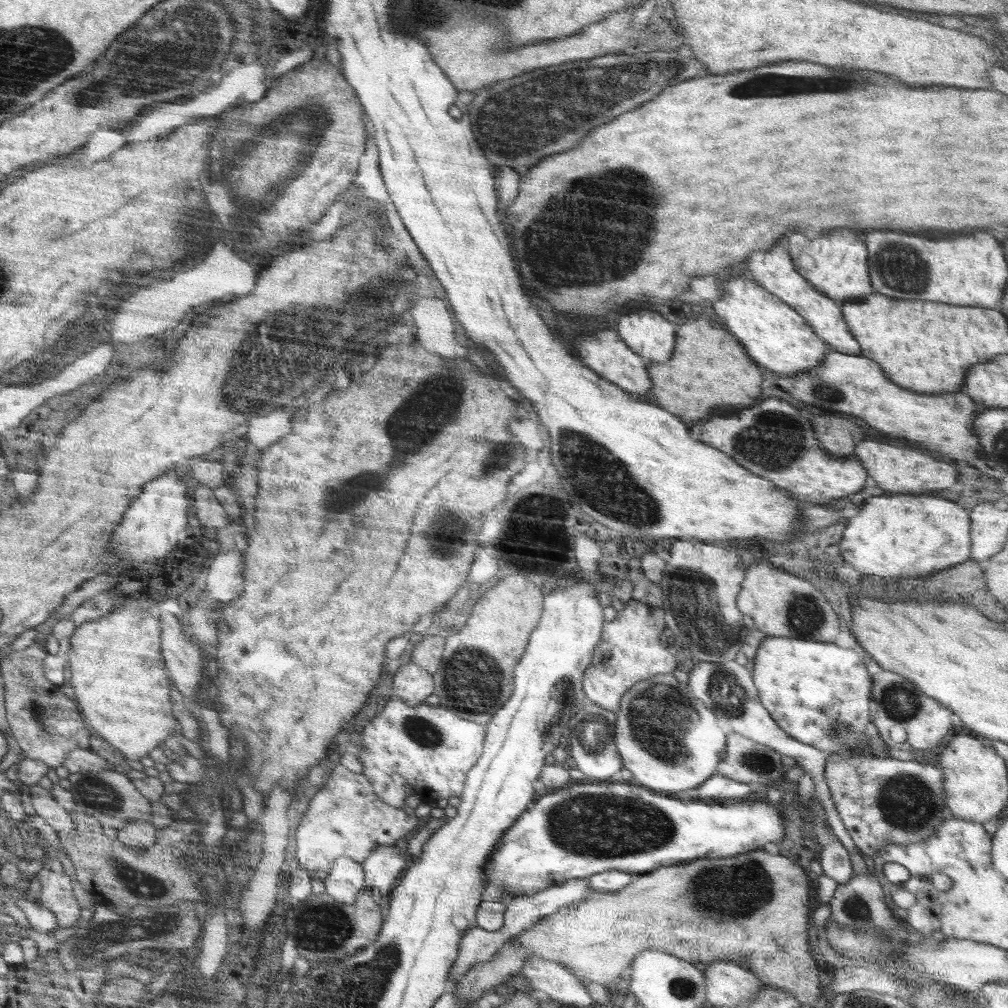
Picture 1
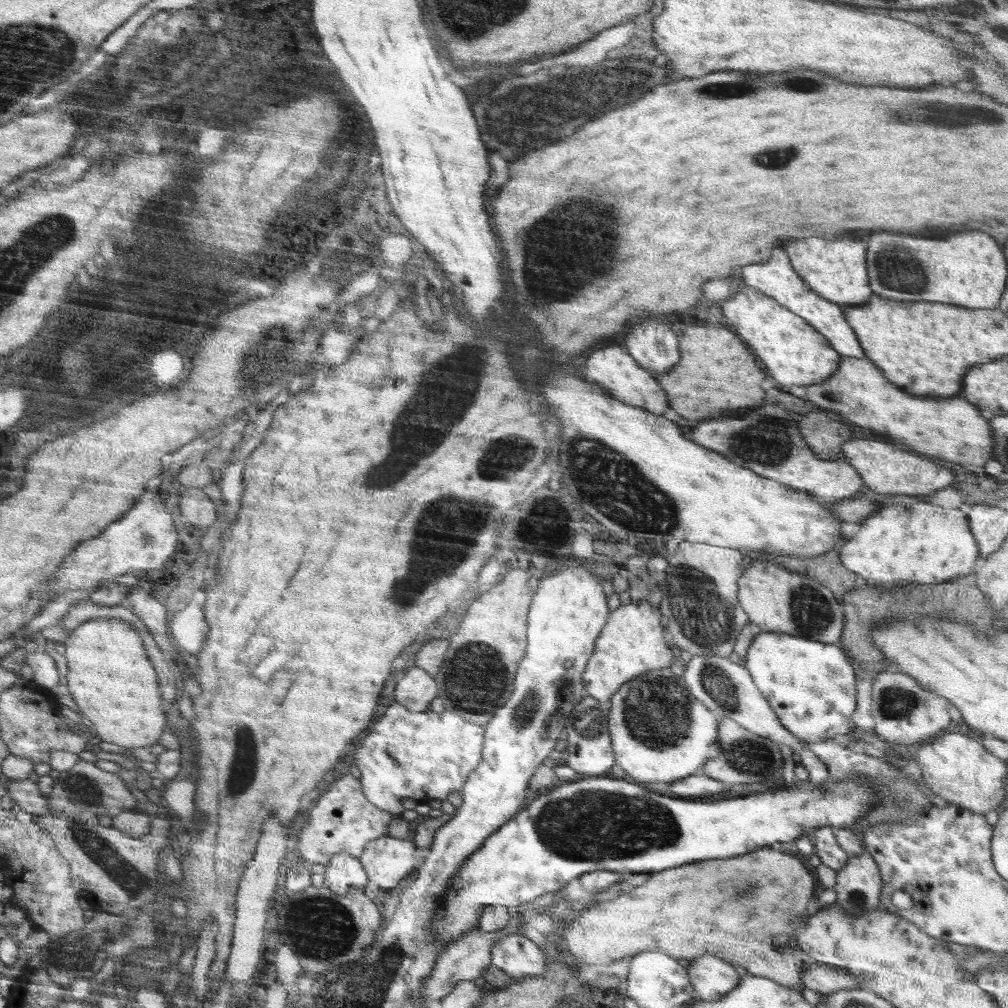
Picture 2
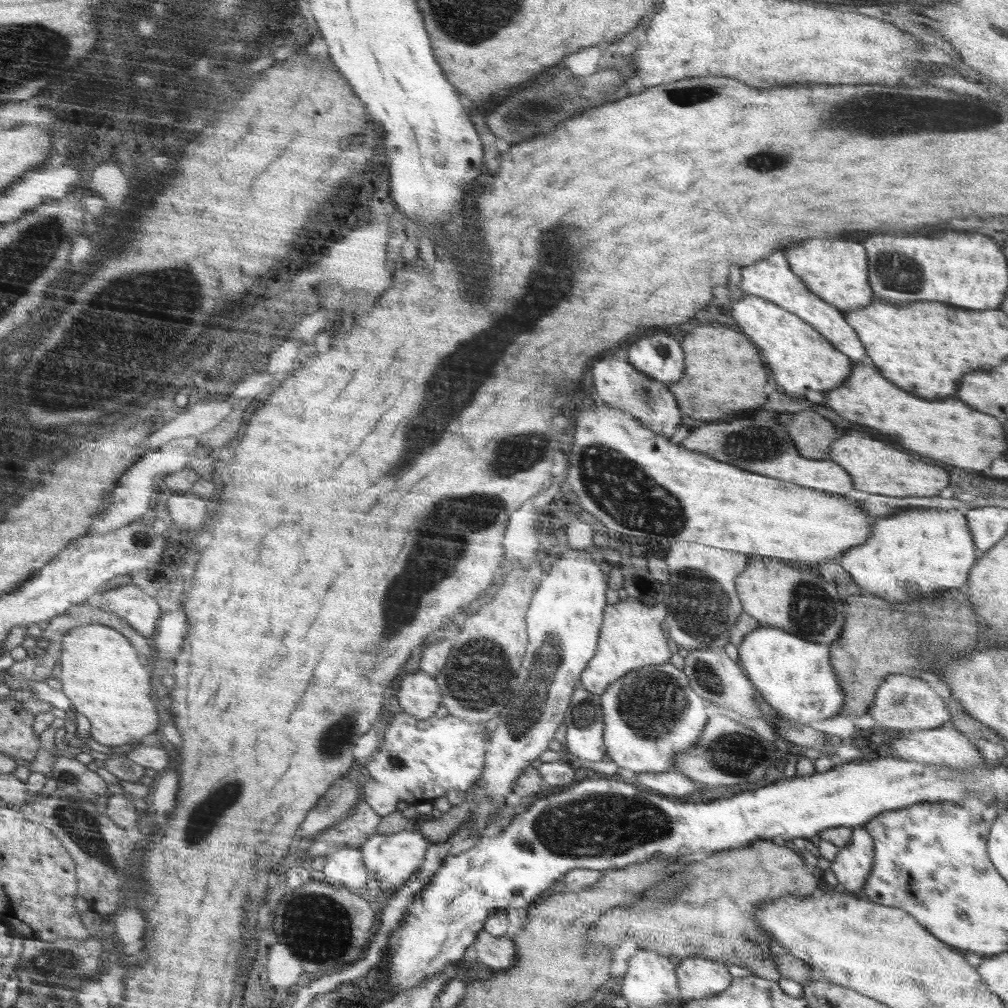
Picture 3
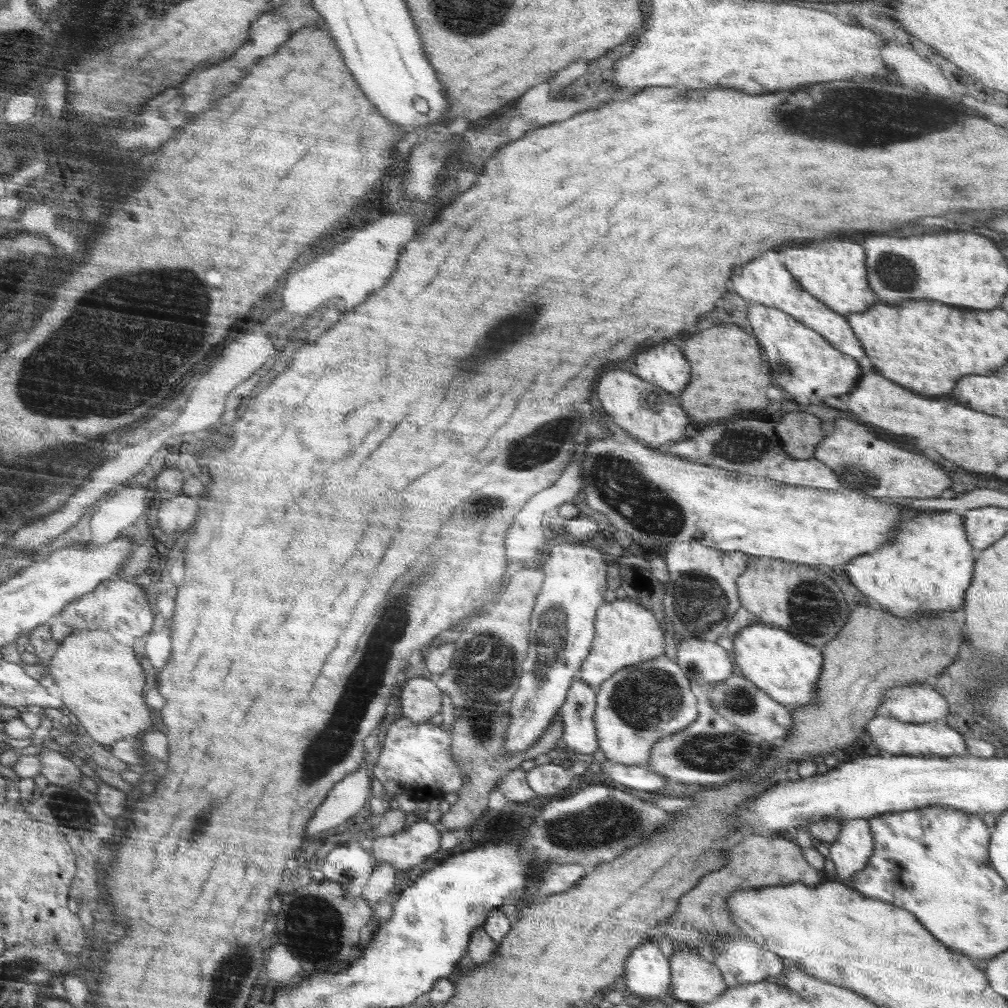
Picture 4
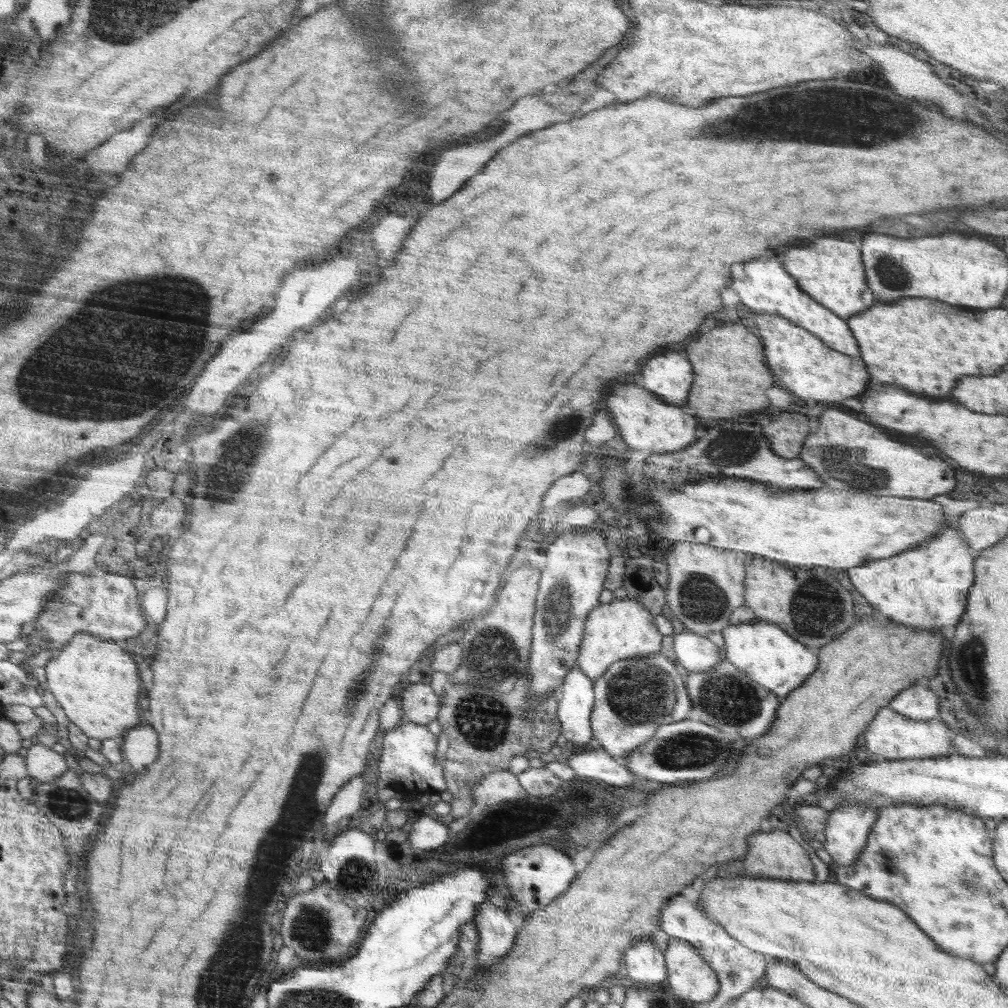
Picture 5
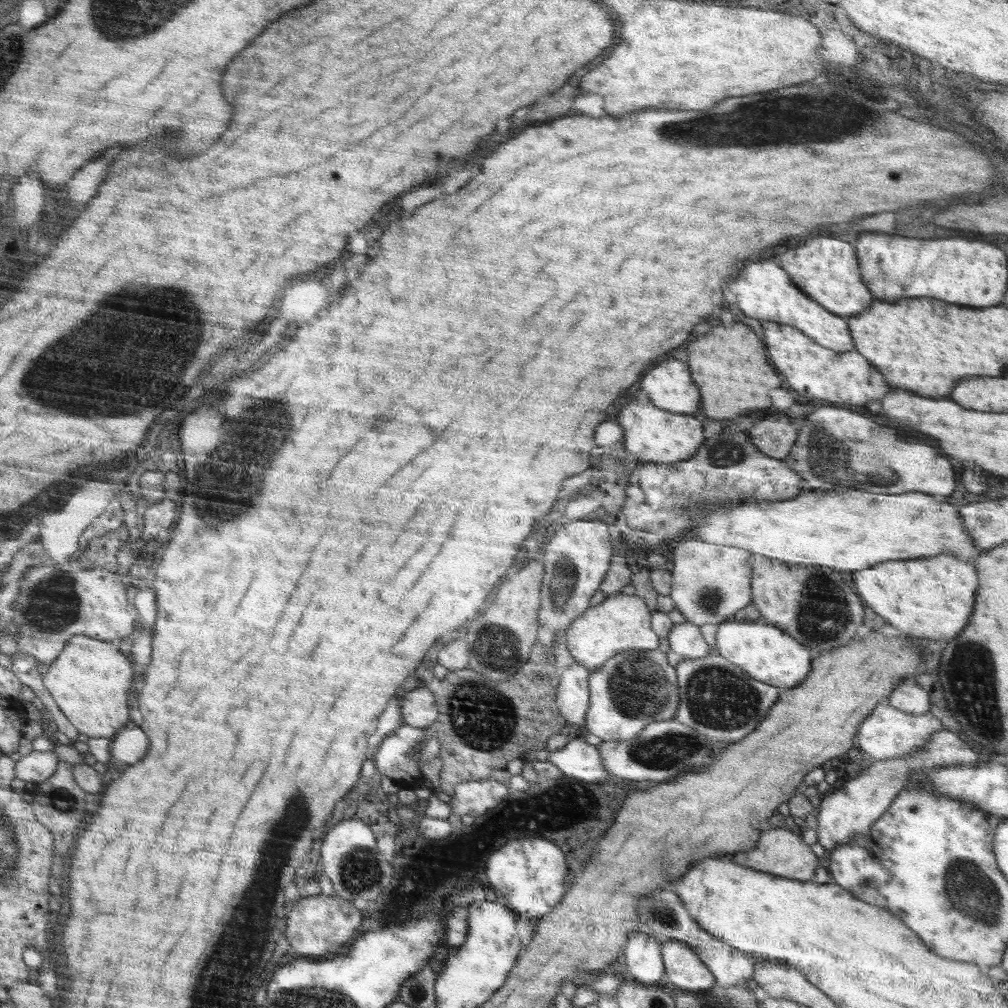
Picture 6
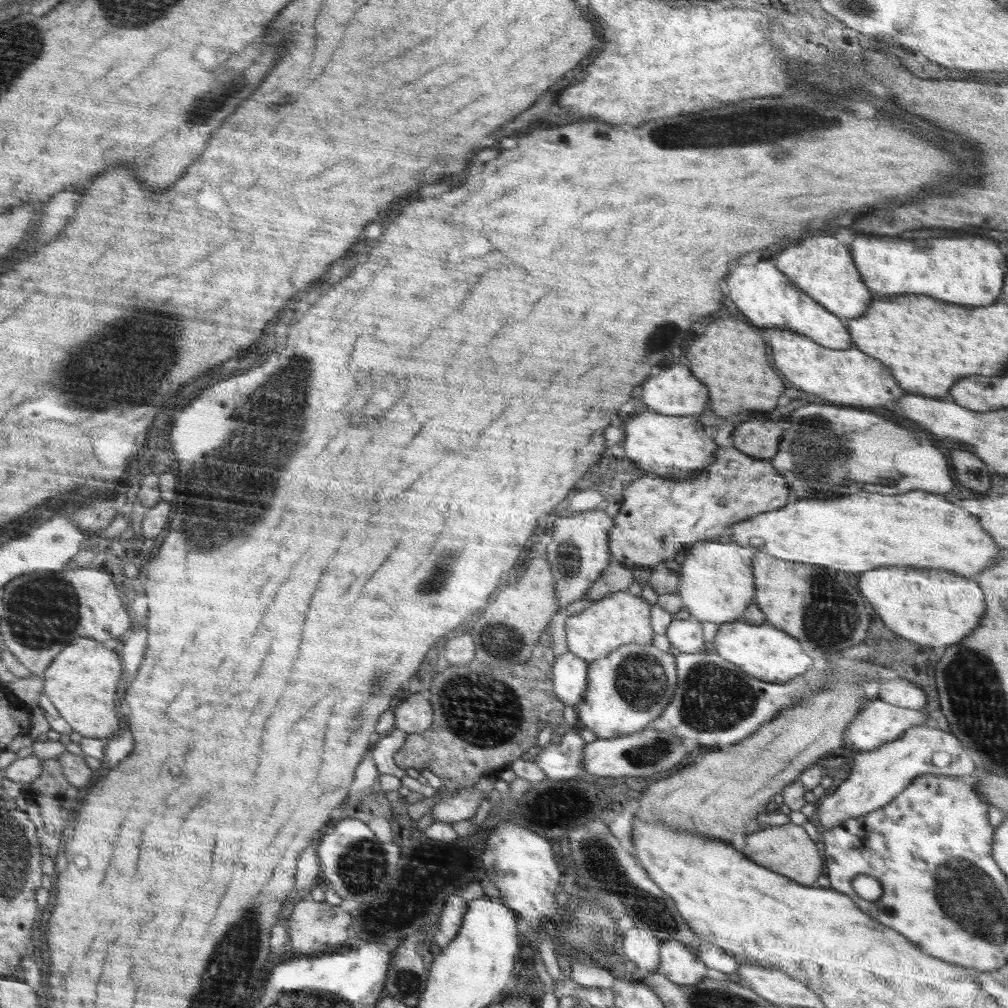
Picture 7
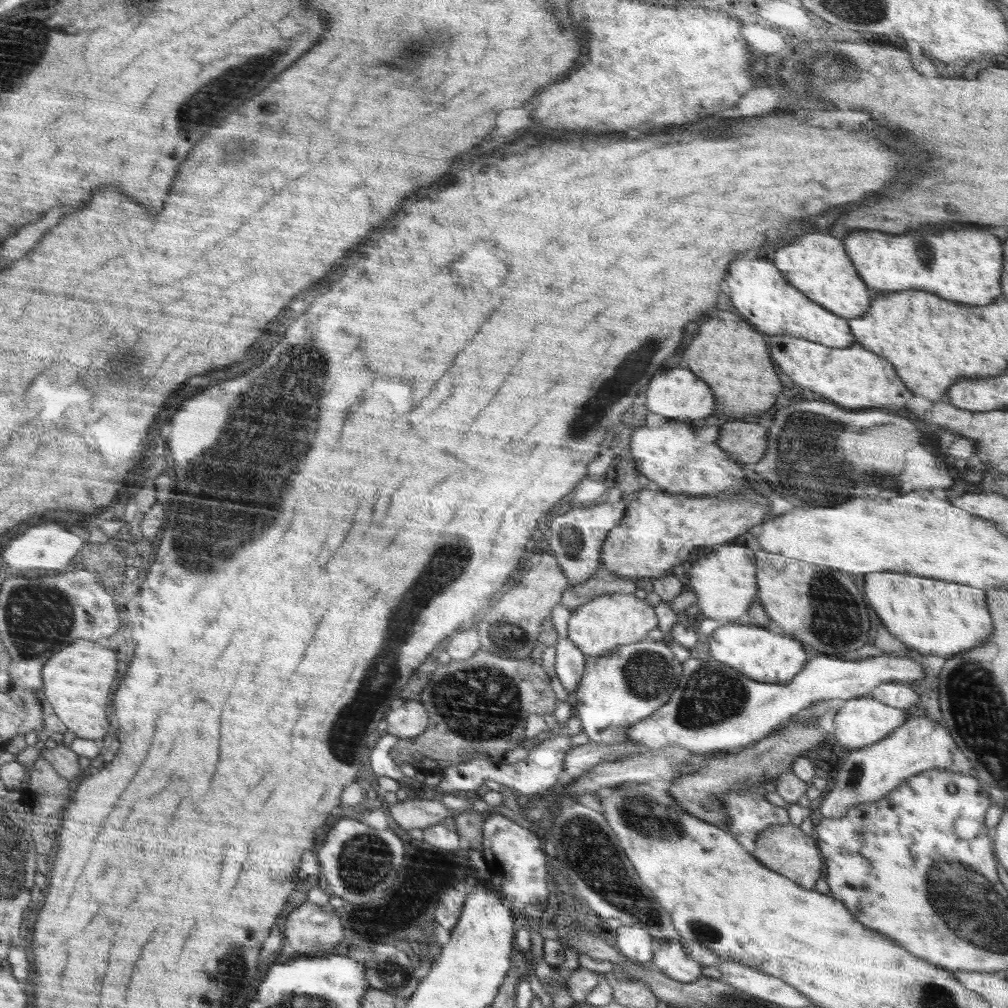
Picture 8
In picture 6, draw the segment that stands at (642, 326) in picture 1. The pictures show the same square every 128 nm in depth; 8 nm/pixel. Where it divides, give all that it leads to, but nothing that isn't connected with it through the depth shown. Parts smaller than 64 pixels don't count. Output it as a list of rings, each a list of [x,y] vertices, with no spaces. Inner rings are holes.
[[[668,358],[656,364],[640,380],[650,403],[671,413],[694,412],[698,408],[698,390],[692,384],[688,364],[676,358]]]

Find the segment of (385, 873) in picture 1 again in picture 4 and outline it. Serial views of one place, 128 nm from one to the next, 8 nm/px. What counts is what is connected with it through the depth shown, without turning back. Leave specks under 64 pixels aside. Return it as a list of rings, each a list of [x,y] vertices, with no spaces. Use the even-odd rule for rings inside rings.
[[[425,820],[396,834],[371,839],[367,848],[374,860],[388,862],[398,876],[435,856],[440,849],[440,837],[440,830]]]

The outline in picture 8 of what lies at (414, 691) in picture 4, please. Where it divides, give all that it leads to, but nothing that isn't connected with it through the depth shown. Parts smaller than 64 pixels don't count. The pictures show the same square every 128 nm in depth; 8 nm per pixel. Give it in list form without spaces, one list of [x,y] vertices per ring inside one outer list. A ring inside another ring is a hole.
[[[408,700],[406,704],[397,702],[385,719],[388,721],[386,732],[401,739],[414,738],[422,734],[428,726],[428,712],[420,700]]]

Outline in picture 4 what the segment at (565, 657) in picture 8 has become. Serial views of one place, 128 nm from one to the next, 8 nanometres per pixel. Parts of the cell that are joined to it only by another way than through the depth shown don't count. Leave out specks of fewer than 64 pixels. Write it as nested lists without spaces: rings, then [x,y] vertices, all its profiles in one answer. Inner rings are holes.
[[[577,679],[572,682],[566,702],[559,710],[562,720],[562,738],[568,747],[580,754],[593,755],[599,744],[594,725],[596,689]]]

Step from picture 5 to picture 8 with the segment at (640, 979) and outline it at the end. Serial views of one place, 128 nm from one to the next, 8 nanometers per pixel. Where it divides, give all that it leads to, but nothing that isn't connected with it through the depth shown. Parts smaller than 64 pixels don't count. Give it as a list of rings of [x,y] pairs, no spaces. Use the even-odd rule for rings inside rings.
[[[620,926],[611,932],[610,939],[615,947],[628,960],[644,965],[652,961],[655,952],[655,940],[640,927]]]

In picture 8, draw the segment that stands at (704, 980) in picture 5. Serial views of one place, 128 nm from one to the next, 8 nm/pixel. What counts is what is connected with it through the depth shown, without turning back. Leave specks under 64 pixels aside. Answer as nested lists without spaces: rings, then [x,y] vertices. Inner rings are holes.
[[[680,939],[655,941],[654,968],[678,982],[694,982],[702,976],[702,965],[694,960]]]

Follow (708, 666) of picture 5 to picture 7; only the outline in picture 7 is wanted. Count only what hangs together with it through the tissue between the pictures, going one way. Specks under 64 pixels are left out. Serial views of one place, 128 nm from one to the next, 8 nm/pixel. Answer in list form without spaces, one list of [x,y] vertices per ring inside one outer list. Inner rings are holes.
[[[692,616],[687,620],[672,619],[664,637],[681,653],[699,653],[705,648],[701,622]]]

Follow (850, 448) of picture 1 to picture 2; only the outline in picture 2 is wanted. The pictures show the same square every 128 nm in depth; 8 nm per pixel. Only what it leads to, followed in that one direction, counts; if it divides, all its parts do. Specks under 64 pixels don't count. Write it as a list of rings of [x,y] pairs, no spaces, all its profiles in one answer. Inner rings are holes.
[[[805,414],[803,417],[797,417],[797,425],[806,445],[821,459],[841,459],[842,444],[854,439],[848,425],[822,414]]]

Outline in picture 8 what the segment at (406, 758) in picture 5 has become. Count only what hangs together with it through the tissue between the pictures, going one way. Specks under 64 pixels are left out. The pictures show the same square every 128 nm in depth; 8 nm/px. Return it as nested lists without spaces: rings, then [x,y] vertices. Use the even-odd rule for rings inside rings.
[[[386,733],[381,735],[376,746],[368,752],[370,758],[370,768],[378,777],[388,776],[399,782],[405,782],[405,776],[394,756],[395,745],[401,740],[400,737]]]

